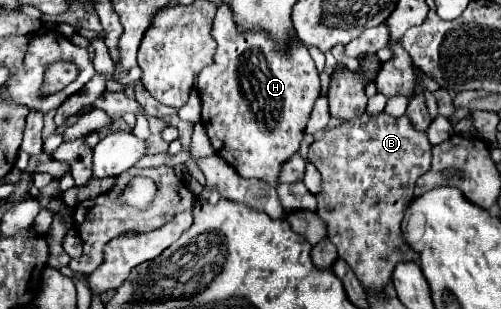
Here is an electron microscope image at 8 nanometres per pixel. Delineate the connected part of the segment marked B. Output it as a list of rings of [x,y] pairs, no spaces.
[[[386,112],[376,116],[362,114],[360,118],[342,122],[324,130],[324,136],[316,140],[308,150],[308,160],[322,174],[322,190],[316,194],[316,214],[328,228],[328,238],[338,248],[338,256],[346,260],[362,282],[364,290],[380,292],[390,280],[392,270],[402,260],[418,260],[418,254],[400,238],[400,222],[406,204],[414,198],[416,180],[430,168],[430,142],[424,132],[414,130],[410,118],[394,118]]]

